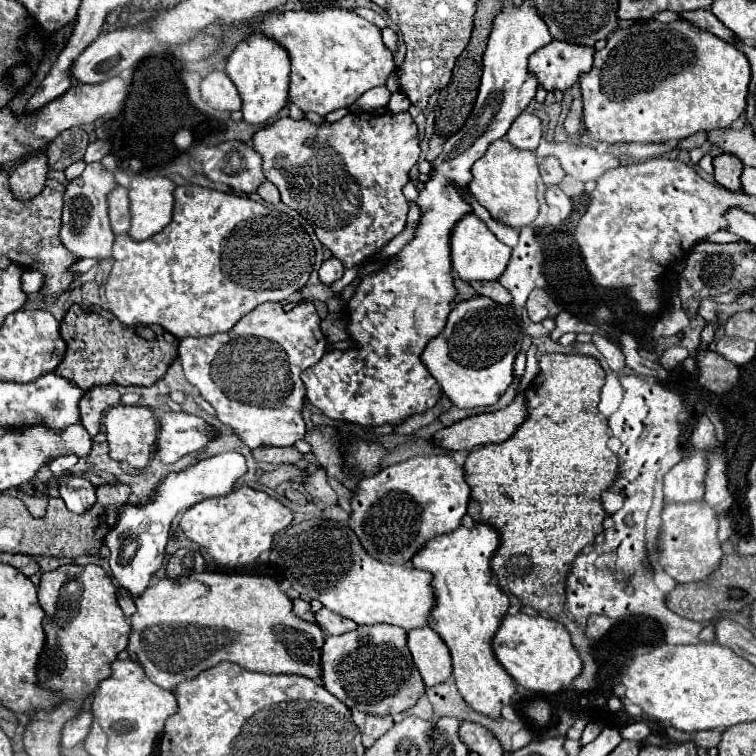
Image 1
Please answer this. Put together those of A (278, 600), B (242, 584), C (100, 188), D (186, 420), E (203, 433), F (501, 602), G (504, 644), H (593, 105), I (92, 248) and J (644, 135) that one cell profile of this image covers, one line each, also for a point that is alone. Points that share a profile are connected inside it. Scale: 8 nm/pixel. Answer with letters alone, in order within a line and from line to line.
A B
C I
D E
F
G
H J

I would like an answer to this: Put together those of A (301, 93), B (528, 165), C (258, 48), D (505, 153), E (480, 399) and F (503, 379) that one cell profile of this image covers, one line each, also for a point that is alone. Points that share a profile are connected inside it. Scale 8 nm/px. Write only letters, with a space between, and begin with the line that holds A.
A
B D
C
E F

